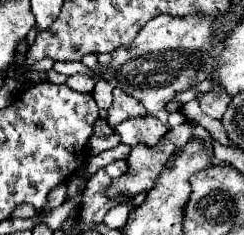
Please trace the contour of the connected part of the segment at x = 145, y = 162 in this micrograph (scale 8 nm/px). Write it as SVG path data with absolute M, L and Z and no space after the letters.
M186 120L182 126L170 129L155 146L136 146L126 158L130 166L130 174L126 178L114 180L114 184L106 190L108 196L116 196L118 192L126 192L136 196L142 190L150 190L156 184L156 178L170 164L170 158L181 152L194 132L194 120Z

